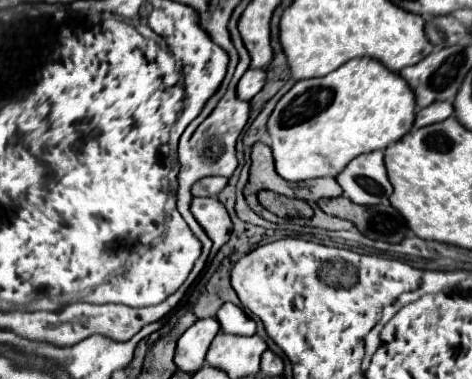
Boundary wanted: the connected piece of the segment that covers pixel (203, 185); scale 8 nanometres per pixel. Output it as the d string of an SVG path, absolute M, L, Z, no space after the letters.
M205 177L193 185L193 197L217 197L227 181L227 177Z

